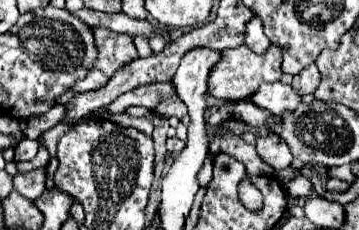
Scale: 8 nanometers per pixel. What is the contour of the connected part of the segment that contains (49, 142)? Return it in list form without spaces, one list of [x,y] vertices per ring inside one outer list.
[[[70,121],[58,123],[56,127],[52,127],[52,129],[48,129],[48,131],[44,131],[44,133],[40,135],[40,145],[46,147],[46,151],[50,153],[50,159],[56,157],[56,141],[58,141],[58,139],[64,135],[64,131],[68,131],[72,125],[74,125],[74,123],[70,123]]]

